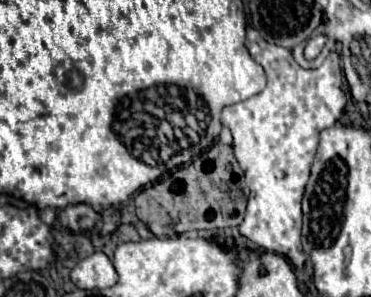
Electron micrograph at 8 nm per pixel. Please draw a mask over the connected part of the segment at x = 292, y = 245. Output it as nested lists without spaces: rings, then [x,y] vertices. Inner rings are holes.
[[[254,27],[246,31],[246,47],[250,57],[264,67],[266,87],[246,101],[224,107],[220,115],[222,125],[232,131],[234,155],[250,187],[246,217],[238,231],[266,251],[286,253],[286,257],[302,269],[308,257],[300,247],[300,201],[318,149],[318,131],[332,127],[346,105],[340,57],[330,53],[318,69],[304,69],[294,61],[288,49],[266,43]]]

